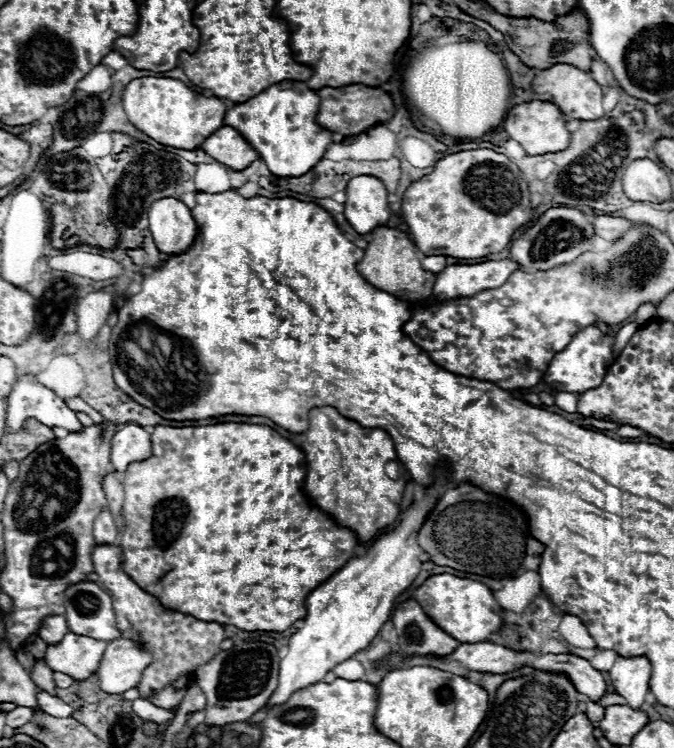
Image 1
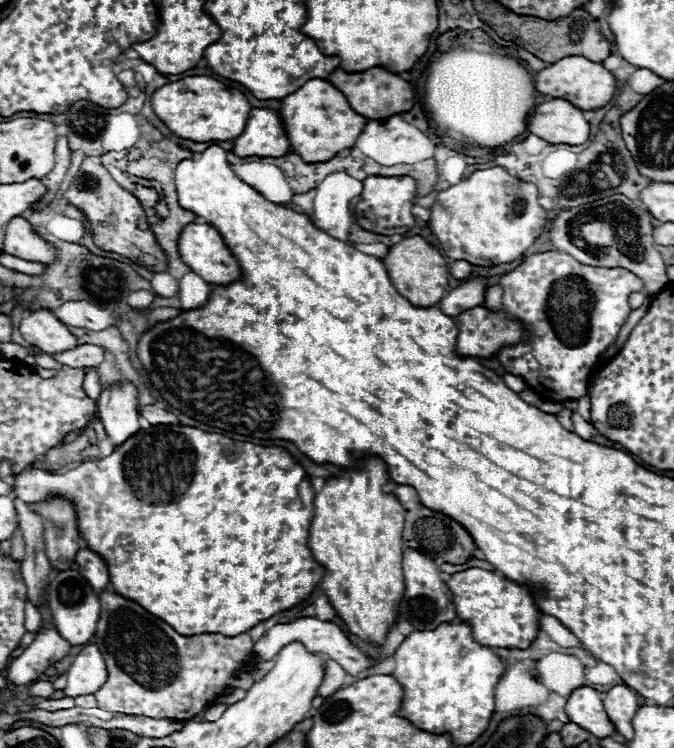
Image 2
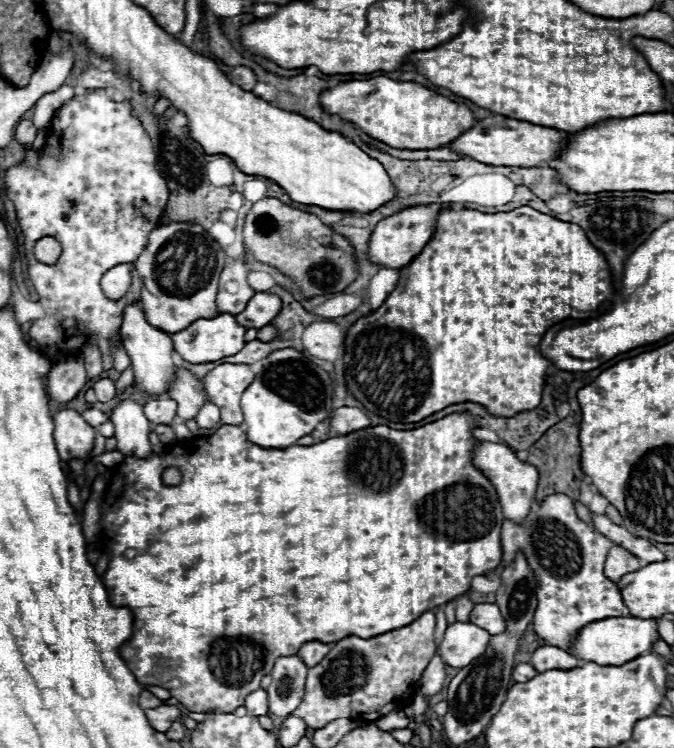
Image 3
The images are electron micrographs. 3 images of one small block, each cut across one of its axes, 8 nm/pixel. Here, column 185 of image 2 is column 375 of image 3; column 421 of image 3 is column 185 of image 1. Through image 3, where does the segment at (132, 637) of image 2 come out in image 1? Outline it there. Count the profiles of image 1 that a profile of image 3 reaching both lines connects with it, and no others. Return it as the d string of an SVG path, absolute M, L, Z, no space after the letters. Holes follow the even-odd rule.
M108 544L94 546L92 562L94 562L94 572L98 574L98 586L110 592L122 638L134 636L134 640L138 640L138 646L152 654L152 664L142 672L142 680L136 686L142 700L150 700L156 692L164 690L166 686L170 686L180 678L192 678L194 666L206 664L214 660L214 656L218 656L222 640L228 638L226 626L216 622L202 622L192 616L184 616L180 612L170 612L162 608L154 596L146 594L136 582L132 582L124 574L122 550L118 546L108 546Z

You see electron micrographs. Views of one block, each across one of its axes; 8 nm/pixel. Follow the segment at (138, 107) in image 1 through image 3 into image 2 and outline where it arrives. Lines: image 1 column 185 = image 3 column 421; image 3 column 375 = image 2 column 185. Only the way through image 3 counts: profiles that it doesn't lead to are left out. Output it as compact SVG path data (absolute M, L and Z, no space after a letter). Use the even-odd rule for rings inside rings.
M188 76L172 84L158 88L152 98L152 108L156 116L180 138L194 142L210 140L234 140L238 138L250 116L250 102L238 90L226 90L226 86L210 76Z

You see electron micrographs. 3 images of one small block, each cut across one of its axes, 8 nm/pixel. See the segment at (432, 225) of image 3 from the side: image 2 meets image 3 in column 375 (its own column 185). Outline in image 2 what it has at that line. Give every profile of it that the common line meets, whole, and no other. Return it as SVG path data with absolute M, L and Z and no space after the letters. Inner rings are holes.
M188 224L186 230L182 232L180 240L178 240L178 250L180 250L182 260L190 266L190 270L196 272L208 284L228 286L232 282L238 282L240 276L242 276L238 260L232 256L232 252L228 250L226 242L222 240L220 232L214 226L208 226L208 224Z

